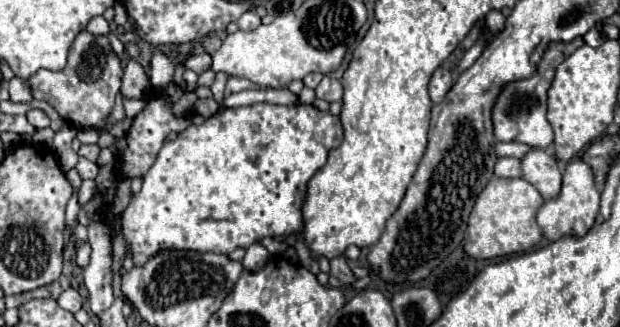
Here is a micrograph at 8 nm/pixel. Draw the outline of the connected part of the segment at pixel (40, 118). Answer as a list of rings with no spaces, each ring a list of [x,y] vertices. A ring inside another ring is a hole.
[[[28,110],[28,112],[26,112],[26,118],[28,118],[28,122],[30,122],[32,126],[36,126],[38,130],[50,126],[50,118],[48,118],[42,110]]]

